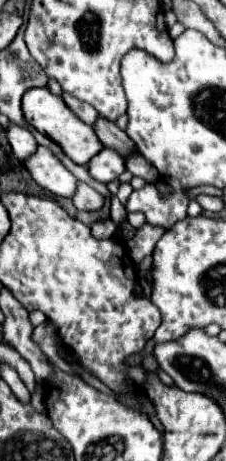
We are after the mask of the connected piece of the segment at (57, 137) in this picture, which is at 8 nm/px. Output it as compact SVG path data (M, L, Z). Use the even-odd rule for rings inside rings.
M35 87L33 91L27 91L23 95L23 115L37 131L41 131L49 139L53 139L65 151L65 155L69 155L69 159L73 159L75 163L87 165L91 161L91 157L95 157L103 149L103 145L97 139L97 135L93 135L93 127L83 123L65 105L65 101L61 97L57 97L57 95L53 95L49 91L49 87Z

